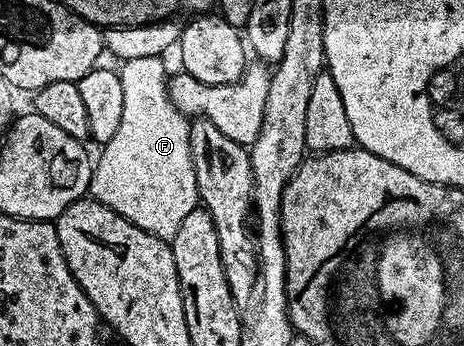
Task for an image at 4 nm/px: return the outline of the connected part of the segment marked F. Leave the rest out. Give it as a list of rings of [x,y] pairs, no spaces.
[[[160,57],[131,59],[120,66],[123,83],[123,119],[119,128],[106,145],[100,146],[101,154],[95,157],[93,174],[90,177],[88,196],[93,200],[111,207],[123,219],[135,223],[143,231],[155,235],[160,241],[172,242],[179,231],[183,219],[198,208],[195,167],[191,163],[191,143],[189,142],[190,118],[183,116],[171,103],[167,84],[166,62]]]

